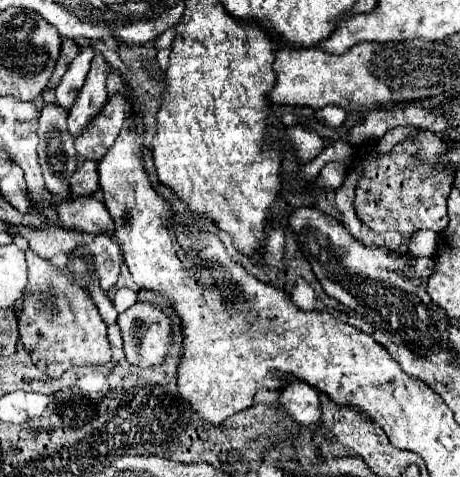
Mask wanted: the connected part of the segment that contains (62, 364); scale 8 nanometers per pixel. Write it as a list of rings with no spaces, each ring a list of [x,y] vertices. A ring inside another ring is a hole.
[[[26,250],[28,262],[28,296],[22,300],[18,314],[20,340],[34,366],[50,378],[60,378],[74,366],[108,364],[112,350],[106,338],[106,324],[98,314],[92,298],[76,284],[72,274],[58,270],[48,260]]]

